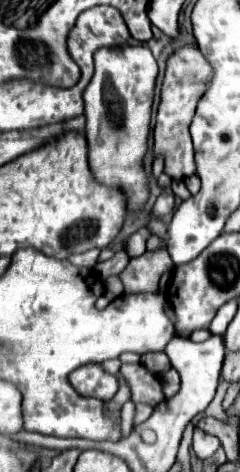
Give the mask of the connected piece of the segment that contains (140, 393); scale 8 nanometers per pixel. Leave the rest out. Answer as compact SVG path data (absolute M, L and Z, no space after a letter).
M122 364L120 374L132 388L132 402L146 402L150 406L156 406L164 400L160 378L150 374L142 364Z

